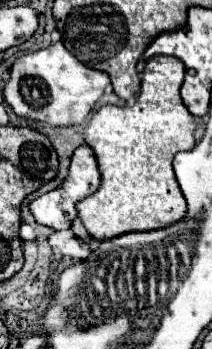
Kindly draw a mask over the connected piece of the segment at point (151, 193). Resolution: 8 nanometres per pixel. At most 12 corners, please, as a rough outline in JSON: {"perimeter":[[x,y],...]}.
{"perimeter":[[152,57],[130,105],[92,113],[102,183],[76,209],[94,239],[164,229],[188,205],[186,67]]}

